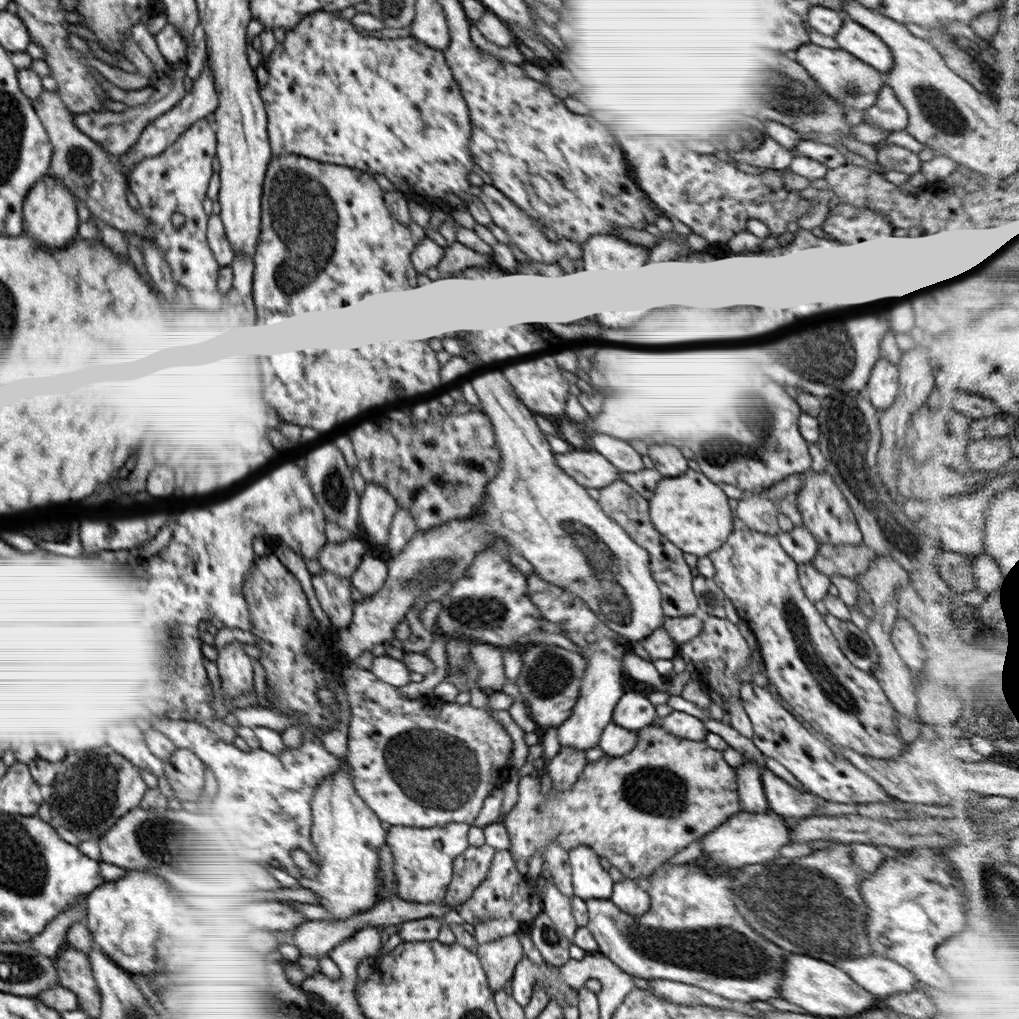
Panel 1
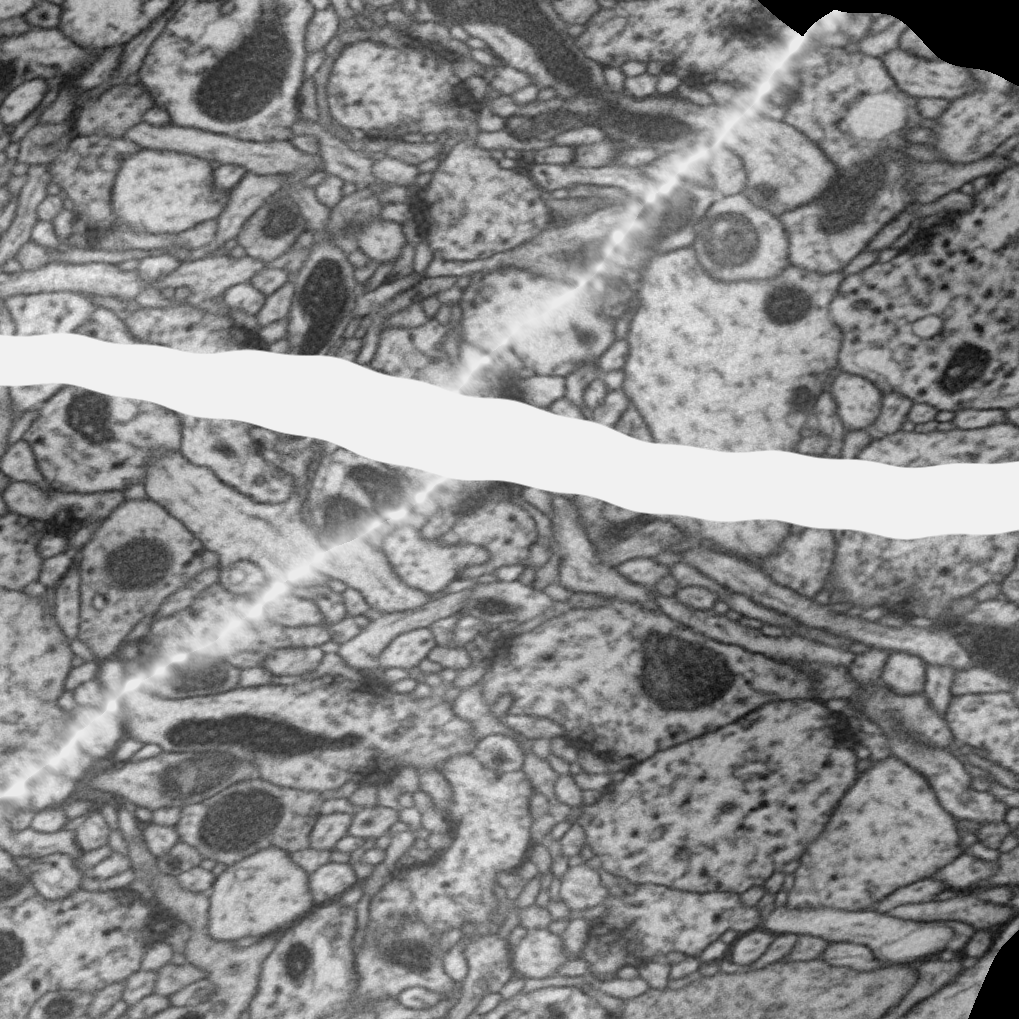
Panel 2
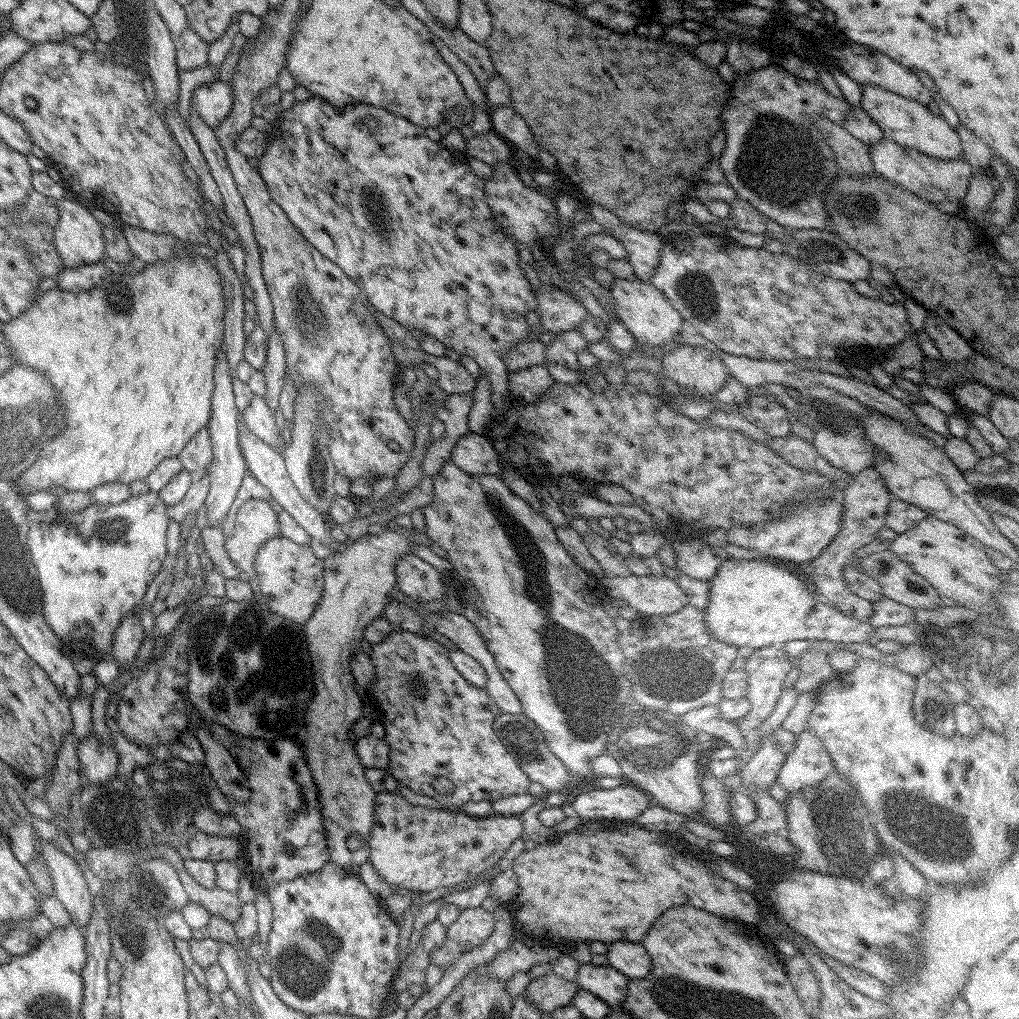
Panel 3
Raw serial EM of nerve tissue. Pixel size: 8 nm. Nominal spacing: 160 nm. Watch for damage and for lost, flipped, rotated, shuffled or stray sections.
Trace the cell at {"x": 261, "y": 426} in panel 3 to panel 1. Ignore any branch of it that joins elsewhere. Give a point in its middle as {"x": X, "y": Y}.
{"x": 183, "y": 177}

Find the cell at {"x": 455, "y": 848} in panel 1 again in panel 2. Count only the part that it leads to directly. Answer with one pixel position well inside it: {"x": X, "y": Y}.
{"x": 65, "y": 513}

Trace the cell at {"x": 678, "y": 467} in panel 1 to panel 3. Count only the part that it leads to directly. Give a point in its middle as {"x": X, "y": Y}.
{"x": 694, "y": 561}

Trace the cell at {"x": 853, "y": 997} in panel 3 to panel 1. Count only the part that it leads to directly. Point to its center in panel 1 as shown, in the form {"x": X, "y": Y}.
{"x": 821, "y": 989}

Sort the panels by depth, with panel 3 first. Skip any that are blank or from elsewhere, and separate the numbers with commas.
3, 2, 1

